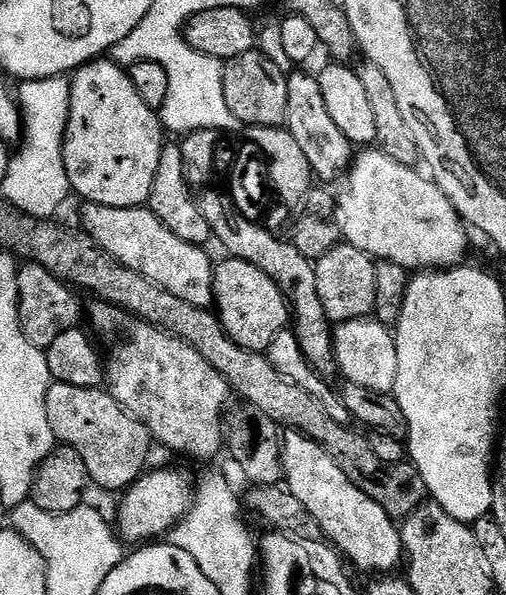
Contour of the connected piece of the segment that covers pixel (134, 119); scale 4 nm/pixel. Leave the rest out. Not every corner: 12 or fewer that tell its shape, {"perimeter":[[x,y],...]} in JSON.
{"perimeter":[[112,59],[69,81],[63,159],[86,202],[141,207],[167,137]]}

